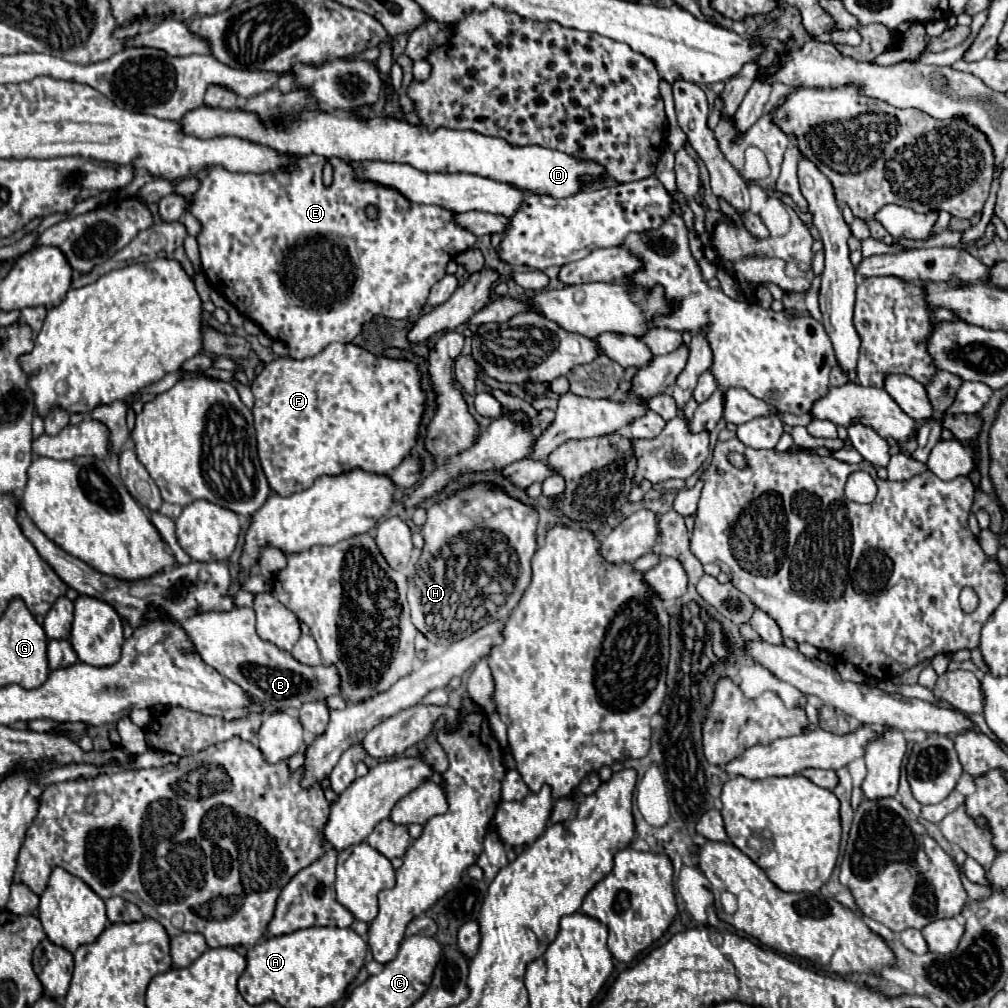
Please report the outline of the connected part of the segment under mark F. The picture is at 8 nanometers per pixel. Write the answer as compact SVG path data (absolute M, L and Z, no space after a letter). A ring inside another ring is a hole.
M329 344L325 350L321 350L319 354L311 356L311 358L303 358L303 360L295 360L295 358L277 358L273 362L269 362L263 372L253 380L251 384L253 396L255 396L255 406L253 406L253 416L255 416L255 430L257 430L257 450L259 450L259 460L263 466L263 472L269 480L269 486L273 492L277 492L279 496L291 496L295 492L307 490L313 486L313 482L323 476L323 474L343 474L349 472L353 468L363 468L367 472L375 472L375 474L389 474L393 468L397 468L401 464L401 460L405 458L405 454L411 452L411 448L417 442L417 432L419 432L419 424L423 418L423 412L427 408L427 394L421 388L421 374L415 366L415 362L407 360L407 358L387 358L387 356L375 356L369 350L355 346L355 344Z

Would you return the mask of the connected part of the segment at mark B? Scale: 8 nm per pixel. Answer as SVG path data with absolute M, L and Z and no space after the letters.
M233 608L229 612L201 612L183 622L189 640L201 654L201 658L213 666L219 674L241 686L251 696L281 710L299 710L305 702L325 702L329 696L339 694L339 672L337 668L319 664L307 666L295 660L289 652L275 644L261 640L255 632L253 608Z

